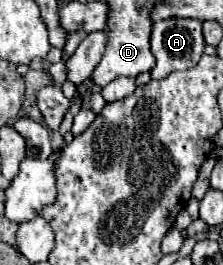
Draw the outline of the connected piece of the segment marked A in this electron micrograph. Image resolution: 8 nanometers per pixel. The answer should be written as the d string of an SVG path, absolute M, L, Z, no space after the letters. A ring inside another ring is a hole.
M168 18L152 26L150 48L156 58L150 76L162 80L176 70L188 70L198 64L204 52L202 22L190 18Z

